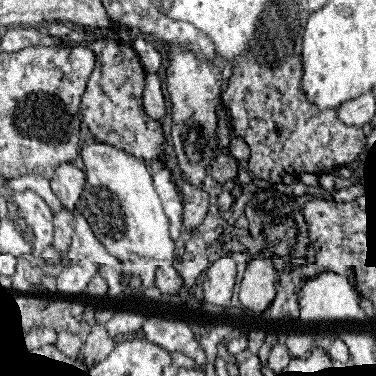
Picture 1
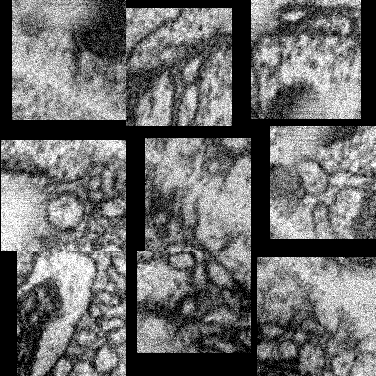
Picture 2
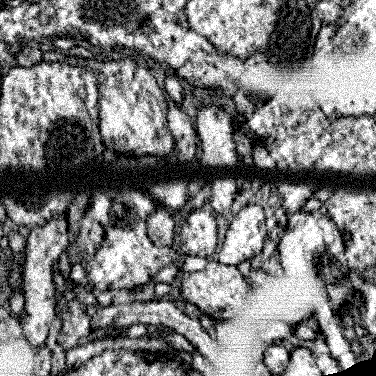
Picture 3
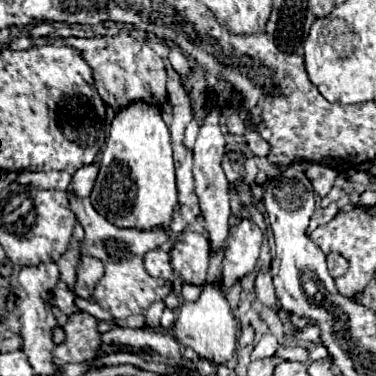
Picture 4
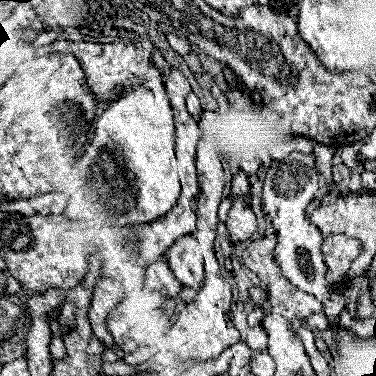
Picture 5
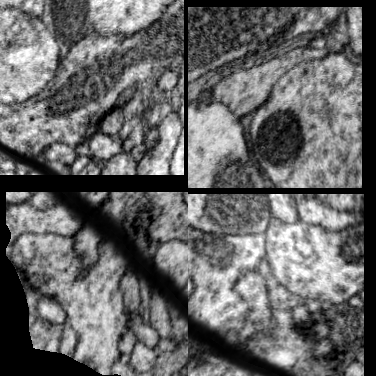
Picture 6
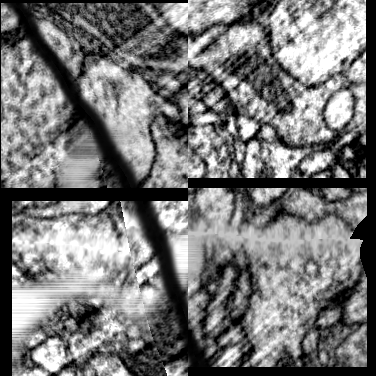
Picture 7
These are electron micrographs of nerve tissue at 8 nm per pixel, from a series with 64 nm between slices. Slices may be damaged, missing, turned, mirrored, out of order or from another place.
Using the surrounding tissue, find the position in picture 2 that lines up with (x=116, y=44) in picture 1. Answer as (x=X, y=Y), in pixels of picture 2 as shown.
(x=224, y=50)

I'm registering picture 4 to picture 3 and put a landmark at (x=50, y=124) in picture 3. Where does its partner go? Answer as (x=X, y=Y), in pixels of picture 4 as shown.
(x=56, y=99)

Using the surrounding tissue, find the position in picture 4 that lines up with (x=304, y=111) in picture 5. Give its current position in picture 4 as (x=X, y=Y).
(x=305, y=135)

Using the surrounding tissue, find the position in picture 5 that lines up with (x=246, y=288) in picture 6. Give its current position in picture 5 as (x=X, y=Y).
(x=114, y=293)

